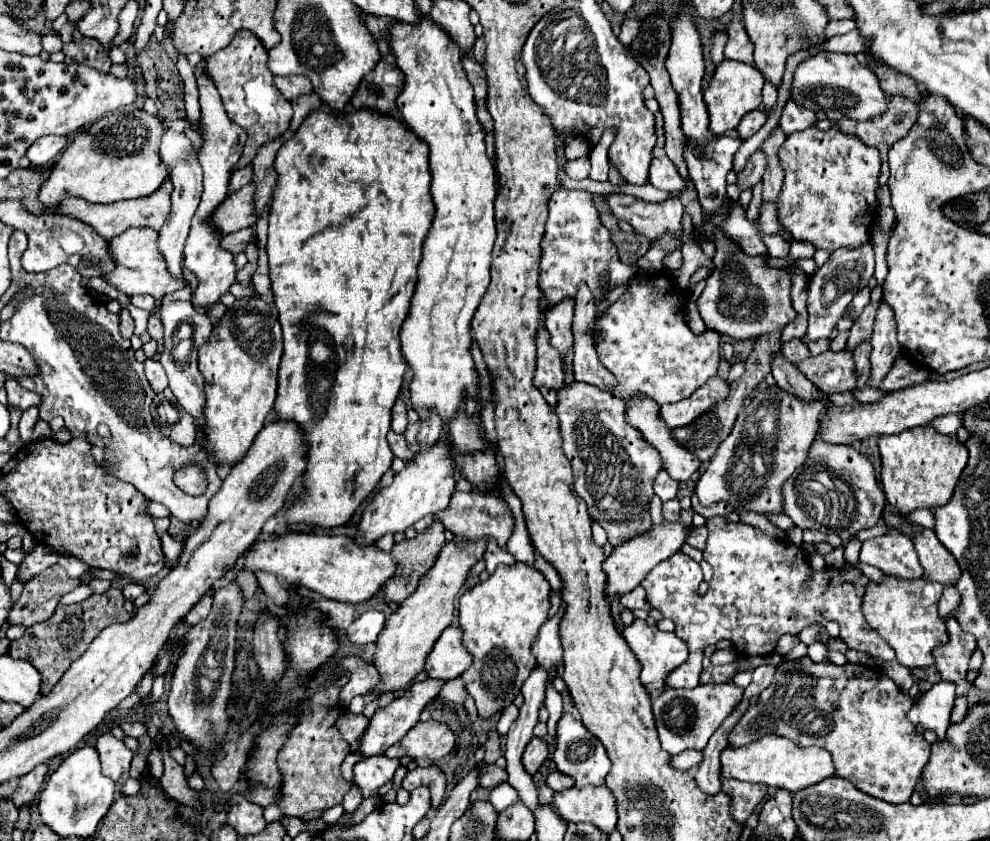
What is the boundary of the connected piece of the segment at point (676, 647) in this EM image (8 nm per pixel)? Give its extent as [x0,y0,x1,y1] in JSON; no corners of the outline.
[622,618,688,692]

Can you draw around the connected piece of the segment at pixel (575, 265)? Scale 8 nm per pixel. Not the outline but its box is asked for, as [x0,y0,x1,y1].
[540,188,636,304]

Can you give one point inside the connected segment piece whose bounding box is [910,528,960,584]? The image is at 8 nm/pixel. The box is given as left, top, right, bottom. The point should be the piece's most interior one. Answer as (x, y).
(937, 562)

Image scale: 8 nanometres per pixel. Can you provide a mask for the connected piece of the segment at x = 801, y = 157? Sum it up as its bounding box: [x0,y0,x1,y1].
[778,126,880,252]

